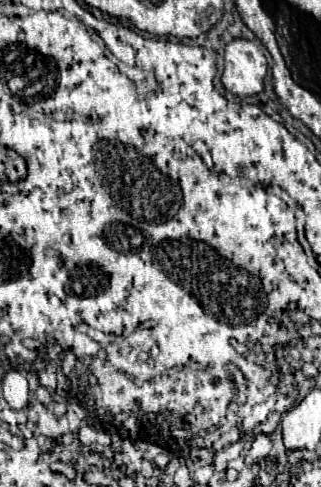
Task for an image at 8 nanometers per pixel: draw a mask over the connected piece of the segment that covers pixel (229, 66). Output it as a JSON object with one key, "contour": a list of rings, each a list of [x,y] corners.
{"contour":[[[232,39],[226,45],[222,73],[222,85],[226,91],[238,97],[256,95],[264,87],[266,71],[268,61],[264,53],[248,39]]]}

